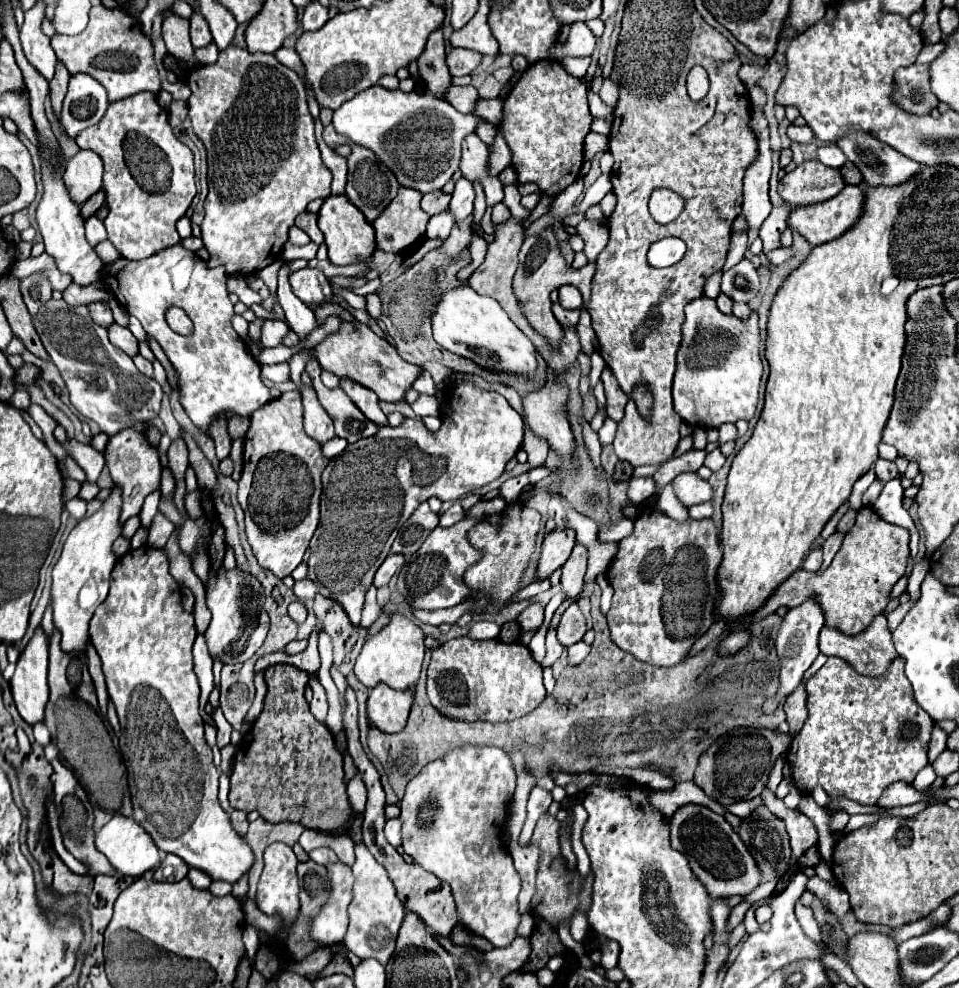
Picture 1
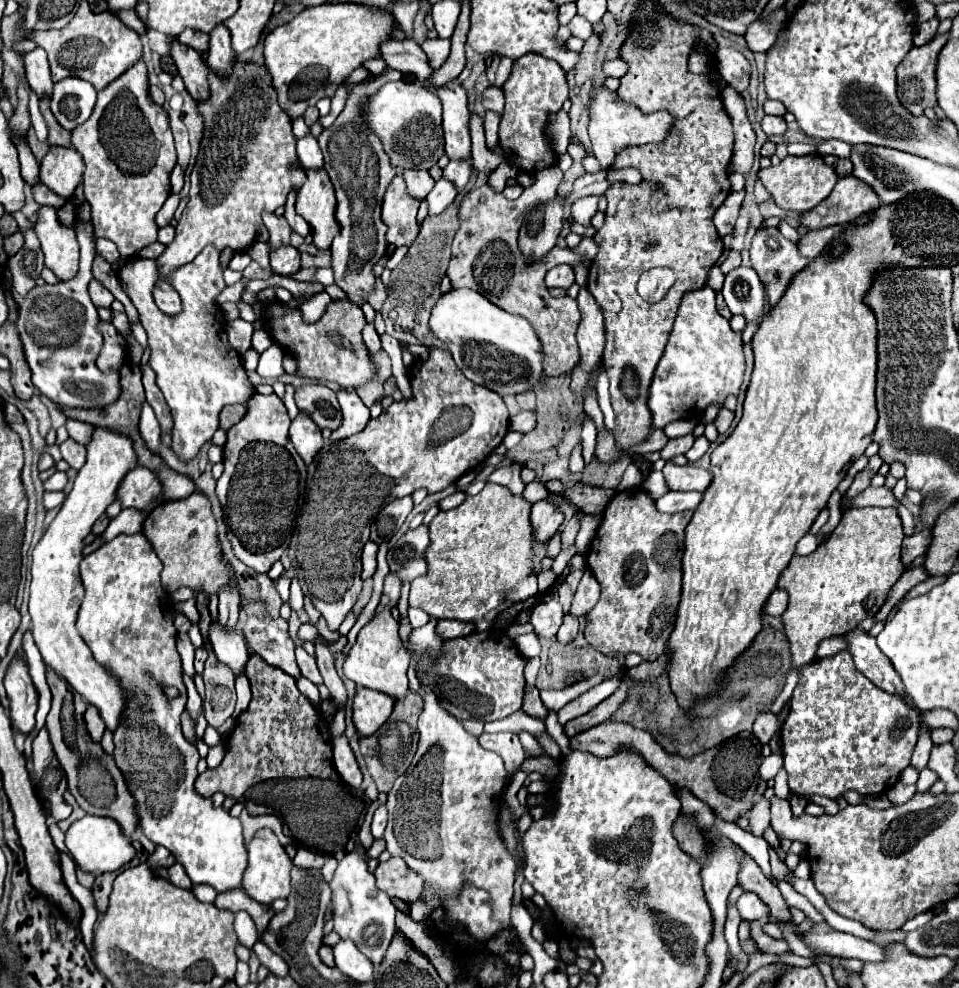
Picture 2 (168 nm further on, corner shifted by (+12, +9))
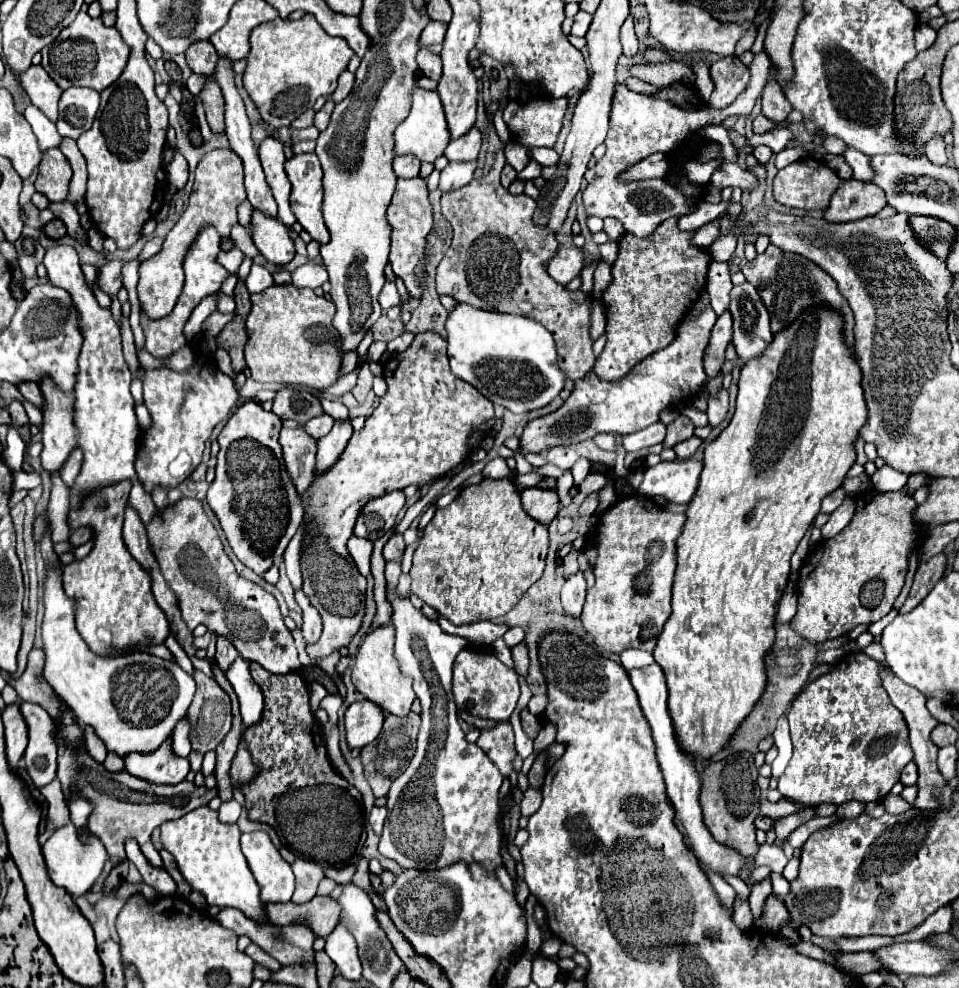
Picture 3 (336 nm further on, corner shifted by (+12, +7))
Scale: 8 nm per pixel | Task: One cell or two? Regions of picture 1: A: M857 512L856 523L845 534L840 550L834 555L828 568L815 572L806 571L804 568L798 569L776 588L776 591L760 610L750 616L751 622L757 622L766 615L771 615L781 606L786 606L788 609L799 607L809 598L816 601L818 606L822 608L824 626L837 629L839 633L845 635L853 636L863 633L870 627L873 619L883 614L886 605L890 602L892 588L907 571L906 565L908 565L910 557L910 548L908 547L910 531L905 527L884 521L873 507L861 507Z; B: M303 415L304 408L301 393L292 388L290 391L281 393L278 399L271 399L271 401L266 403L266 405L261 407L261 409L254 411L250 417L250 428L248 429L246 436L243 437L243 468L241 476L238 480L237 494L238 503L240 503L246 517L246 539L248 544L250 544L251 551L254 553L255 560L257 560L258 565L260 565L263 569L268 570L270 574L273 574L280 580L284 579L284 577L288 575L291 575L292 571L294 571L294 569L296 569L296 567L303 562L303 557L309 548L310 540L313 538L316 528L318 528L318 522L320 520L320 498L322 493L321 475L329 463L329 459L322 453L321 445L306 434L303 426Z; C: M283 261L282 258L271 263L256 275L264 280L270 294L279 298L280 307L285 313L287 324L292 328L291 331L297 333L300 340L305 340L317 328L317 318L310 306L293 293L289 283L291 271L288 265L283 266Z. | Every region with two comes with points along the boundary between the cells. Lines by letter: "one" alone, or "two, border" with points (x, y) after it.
A: one
B: one
C: two, border (282, 265), (277, 271), (276, 296)

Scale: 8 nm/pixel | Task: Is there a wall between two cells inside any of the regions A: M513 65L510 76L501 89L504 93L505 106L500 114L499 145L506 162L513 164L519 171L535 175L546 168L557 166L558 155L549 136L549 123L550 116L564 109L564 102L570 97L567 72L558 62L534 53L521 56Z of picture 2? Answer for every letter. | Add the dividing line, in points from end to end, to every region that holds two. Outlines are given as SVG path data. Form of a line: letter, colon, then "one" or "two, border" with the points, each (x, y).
A: one

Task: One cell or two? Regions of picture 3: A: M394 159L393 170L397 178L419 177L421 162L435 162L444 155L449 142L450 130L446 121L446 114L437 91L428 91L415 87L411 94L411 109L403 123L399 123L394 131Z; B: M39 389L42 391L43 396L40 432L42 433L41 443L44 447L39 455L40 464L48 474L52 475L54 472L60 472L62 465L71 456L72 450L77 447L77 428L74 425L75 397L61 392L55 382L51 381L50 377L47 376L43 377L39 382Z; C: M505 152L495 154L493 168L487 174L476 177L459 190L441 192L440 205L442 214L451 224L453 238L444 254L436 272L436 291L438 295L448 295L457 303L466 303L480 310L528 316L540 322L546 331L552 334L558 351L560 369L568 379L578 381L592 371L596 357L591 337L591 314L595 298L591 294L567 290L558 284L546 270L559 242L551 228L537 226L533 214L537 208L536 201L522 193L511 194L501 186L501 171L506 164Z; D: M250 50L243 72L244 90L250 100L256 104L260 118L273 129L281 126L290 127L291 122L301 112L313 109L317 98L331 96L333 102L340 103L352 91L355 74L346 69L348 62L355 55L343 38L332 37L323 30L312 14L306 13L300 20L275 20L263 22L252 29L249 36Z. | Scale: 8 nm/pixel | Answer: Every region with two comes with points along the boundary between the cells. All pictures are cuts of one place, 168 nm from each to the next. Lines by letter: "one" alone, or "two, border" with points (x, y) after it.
A: two, border (395, 154), (411, 153), (421, 161)
B: one
C: one
D: two, border (346, 70), (344, 69), (339, 74), (336, 86), (330, 94)

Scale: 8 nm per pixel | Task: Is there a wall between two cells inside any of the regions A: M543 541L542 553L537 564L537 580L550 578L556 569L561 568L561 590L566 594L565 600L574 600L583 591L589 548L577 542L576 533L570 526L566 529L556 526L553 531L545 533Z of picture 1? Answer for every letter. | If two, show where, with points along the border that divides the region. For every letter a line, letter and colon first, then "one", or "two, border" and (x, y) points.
A: two, border (576, 541), (569, 555), (561, 568)

